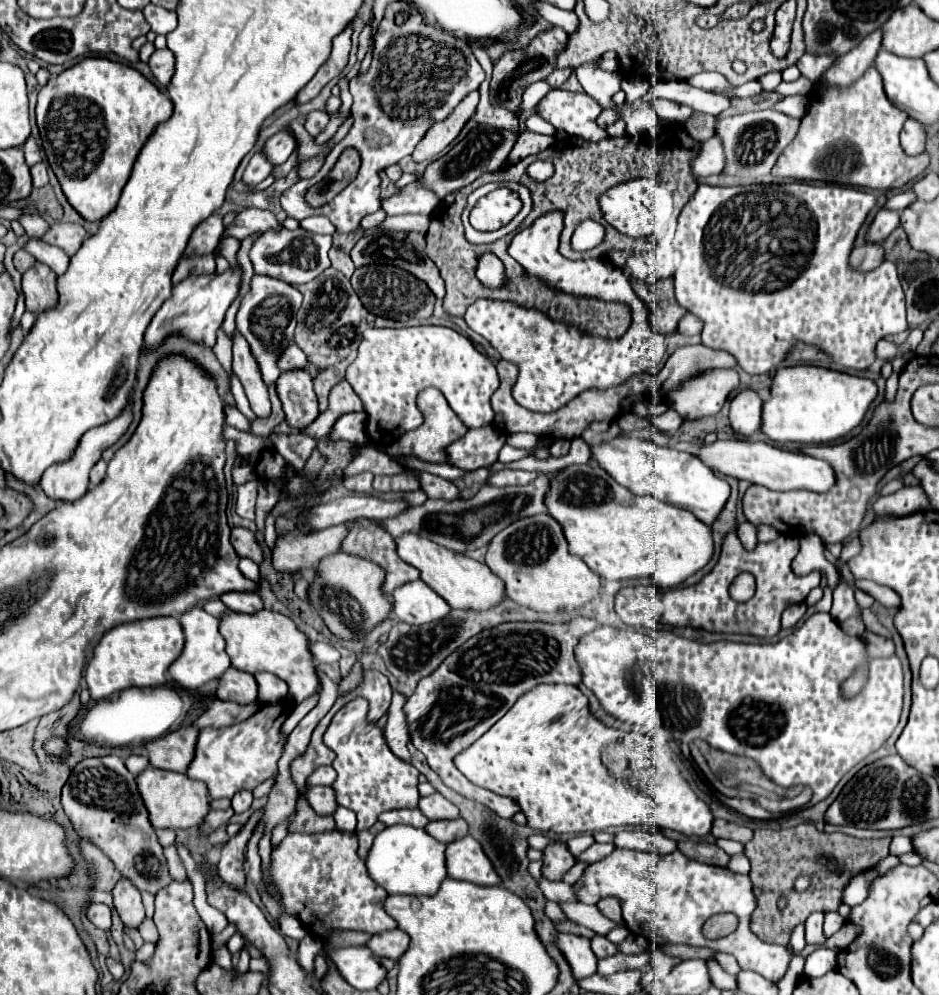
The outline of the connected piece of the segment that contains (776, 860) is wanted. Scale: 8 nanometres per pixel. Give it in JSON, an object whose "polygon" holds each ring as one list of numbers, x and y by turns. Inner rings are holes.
{"polygon":[[802,823,798,827,792,829,780,829,780,831,772,831,772,829,758,829,754,831,754,837,750,843,744,845,744,853,752,863,752,871,750,871,750,879,752,879,752,887,754,887,754,895,756,895,756,911,752,913,752,923,750,929,766,943,776,943,776,945,788,945,790,941,790,933,798,923,804,923,806,917,814,911,836,911,838,905,842,903,842,887,846,887,846,881,850,881,850,875,856,875,858,871,866,871,868,867,874,867,880,859,884,859,888,855,888,845,890,845,890,837,884,839,856,839,844,833,820,833,816,831,816,827,812,823],[800,875,808,875,810,877,810,885,806,891,796,891,794,889,794,881],[786,897,786,909,778,909,778,901]]}

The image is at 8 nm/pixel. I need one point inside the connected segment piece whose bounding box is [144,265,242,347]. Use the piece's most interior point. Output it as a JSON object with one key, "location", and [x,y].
{"location":[197,306]}

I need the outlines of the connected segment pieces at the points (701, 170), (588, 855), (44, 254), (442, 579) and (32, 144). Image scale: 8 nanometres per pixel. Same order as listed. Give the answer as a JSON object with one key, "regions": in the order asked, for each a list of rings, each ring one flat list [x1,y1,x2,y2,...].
{"regions":[[[718,139,706,141,704,147,700,149,700,153,692,159,690,167,692,167,692,175,696,179,720,173,724,167,724,153,722,153,722,145,718,143]],[[594,843,594,845,590,845,584,853,580,853,580,855,576,857,576,863,588,863,588,865,592,865,592,863,604,859,606,855,610,855,610,851,614,851,614,849,616,849,616,847,614,847,612,843,606,843,606,845]],[[30,239,30,241,26,243,26,251,32,253,38,261,46,263,48,267,52,267,54,273,58,273,58,275,62,275,62,273,68,269,70,257,68,257,62,249,52,247,52,245,44,243,42,239]],[[400,535,394,541,400,559,416,567,420,571,420,579,430,585,430,589,434,589,442,599,446,599,450,607,482,611,486,607,494,607,494,603,500,603,506,597,502,591,502,581,484,563,454,553,420,535]],[[28,137,22,147,24,147,24,159,26,159,28,165,34,165,34,163,38,163,38,161,42,159,42,157,40,157,40,149,38,149,34,137]]]}

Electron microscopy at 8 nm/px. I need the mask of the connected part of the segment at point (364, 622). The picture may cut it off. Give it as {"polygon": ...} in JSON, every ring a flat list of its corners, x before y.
{"polygon":[[344,551,326,555,316,567,314,583,308,589,308,601,332,635,344,641,362,641,376,625,390,617,390,597,382,591,384,575,380,565,358,555]]}

